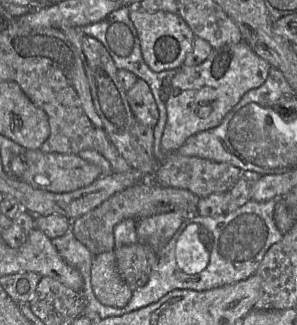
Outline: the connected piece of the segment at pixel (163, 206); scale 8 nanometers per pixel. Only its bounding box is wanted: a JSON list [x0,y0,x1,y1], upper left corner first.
[71,180,200,256]

